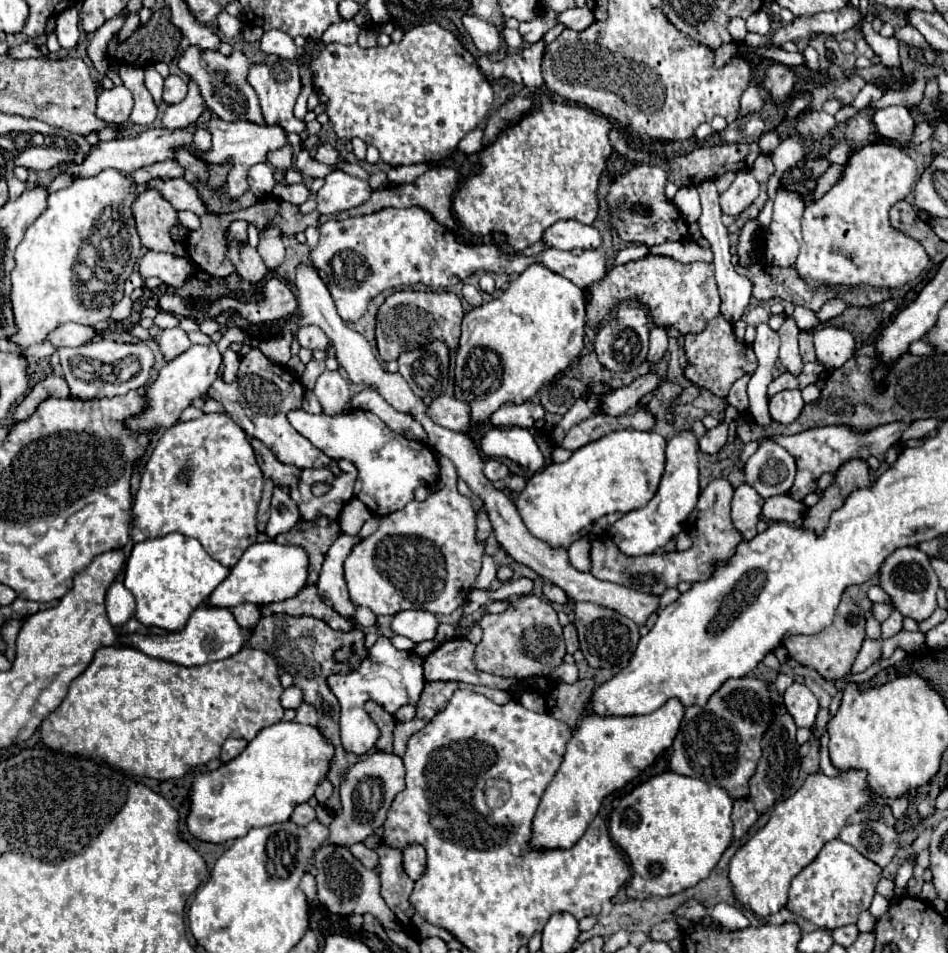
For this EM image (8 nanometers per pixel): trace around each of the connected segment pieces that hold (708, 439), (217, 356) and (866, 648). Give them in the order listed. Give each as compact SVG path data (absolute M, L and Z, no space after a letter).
M721 421L717 427L709 429L701 439L699 439L699 447L703 453L717 453L725 443L727 443L727 423Z
M215 343L209 345L191 345L185 353L175 357L173 361L165 363L163 369L159 371L157 381L145 391L145 409L141 415L131 417L127 423L131 427L171 427L179 421L179 413L189 407L189 403L197 397L203 397L211 383L217 379L221 367L221 353Z
M865 639L865 641L863 641L863 647L861 647L859 655L857 655L857 661L855 661L853 669L851 669L851 673L861 673L861 671L865 671L867 667L871 667L875 661L879 661L881 643L883 643L883 641L879 641L879 639Z

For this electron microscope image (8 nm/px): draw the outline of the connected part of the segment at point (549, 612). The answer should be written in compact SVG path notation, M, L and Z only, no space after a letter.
M523 595L511 599L511 609L497 615L487 613L483 615L479 625L483 629L483 639L473 655L473 663L479 671L515 679L531 675L547 677L563 661L565 643L561 625L557 621L557 613L547 601L535 595Z

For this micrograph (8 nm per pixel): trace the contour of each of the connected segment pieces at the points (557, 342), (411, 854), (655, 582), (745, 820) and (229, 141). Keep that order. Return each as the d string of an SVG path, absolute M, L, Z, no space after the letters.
M533 263L515 281L509 283L499 299L479 305L463 317L455 365L455 397L469 403L473 421L477 425L483 425L503 403L523 403L531 399L547 381L565 371L579 357L579 351L583 349L583 339L585 291L573 285L569 279L547 269L545 265Z
M409 845L403 849L405 873L415 881L425 869L425 849L421 845Z
M713 479L699 495L694 511L689 516L687 523L690 524L689 532L693 545L689 551L675 551L675 553L651 553L643 557L627 557L623 555L617 545L607 537L595 537L591 543L589 559L591 559L591 575L599 577L601 581L611 581L629 589L635 589L639 593L649 595L661 595L669 587L677 587L681 581L703 581L713 573L715 561L727 559L733 555L737 543L741 543L741 535L731 525L731 497L733 497L733 485L725 479Z
M749 797L745 799L737 799L735 807L733 807L733 825L735 825L735 839L743 839L745 833L753 827L753 823L757 821L757 811L753 807L753 801Z
M211 115L211 121L207 121L207 129L211 129L211 149L205 153L205 161L207 163L219 163L225 165L227 161L231 161L231 173L229 173L229 197L237 199L239 195L243 195L249 185L247 185L247 169L255 163L265 161L267 151L279 149L287 143L287 133L281 127L271 127L271 125L255 125L249 121L235 121L235 123L227 123L223 119L219 119L217 115Z

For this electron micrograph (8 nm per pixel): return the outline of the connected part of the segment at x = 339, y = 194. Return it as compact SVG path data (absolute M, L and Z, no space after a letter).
M333 171L317 191L317 211L323 215L335 215L363 205L369 195L371 187L365 179L353 177L345 171Z

